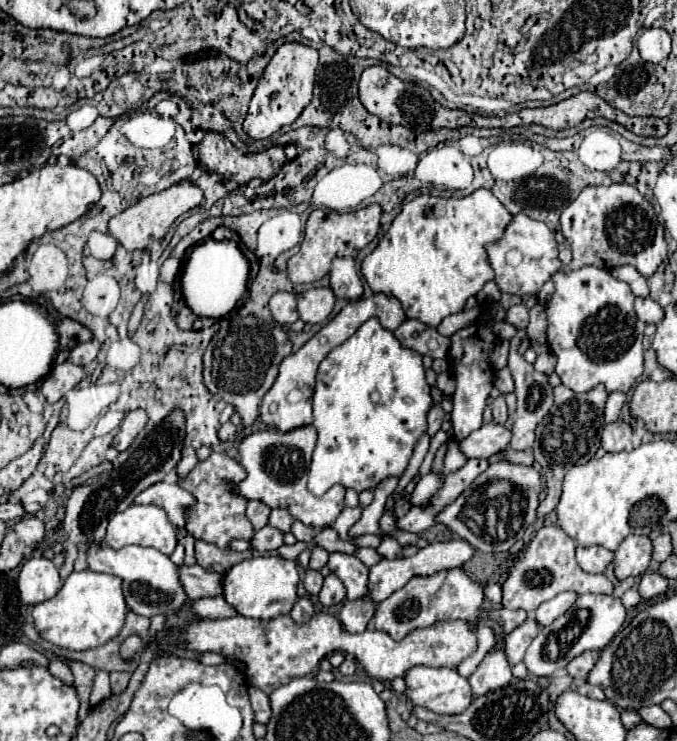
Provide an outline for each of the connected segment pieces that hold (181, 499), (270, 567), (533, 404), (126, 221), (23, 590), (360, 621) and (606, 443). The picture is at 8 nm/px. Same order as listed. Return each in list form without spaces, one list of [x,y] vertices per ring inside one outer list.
[[[157,482],[153,486],[149,486],[147,490],[143,490],[141,494],[137,494],[137,498],[133,500],[135,504],[157,504],[161,506],[169,520],[183,528],[185,526],[185,520],[183,520],[183,512],[195,502],[193,496],[179,488],[177,484],[169,484],[169,482]]]
[[[257,556],[243,560],[223,576],[223,598],[241,616],[269,620],[289,614],[297,600],[297,582],[299,574],[295,560],[285,560],[281,556]]]
[[[517,332],[511,342],[509,342],[509,358],[507,358],[507,366],[513,374],[515,380],[515,394],[517,394],[517,414],[515,414],[515,424],[513,424],[513,440],[511,440],[511,448],[513,450],[529,450],[535,442],[535,426],[545,418],[545,414],[551,410],[553,406],[553,388],[547,382],[547,376],[537,372],[533,368],[533,364],[525,362],[525,358],[517,352],[521,340],[527,338],[525,332]]]
[[[191,180],[173,184],[171,188],[167,188],[163,192],[157,192],[157,194],[151,194],[147,198],[141,198],[137,204],[133,204],[127,210],[123,210],[121,214],[113,216],[109,220],[109,234],[119,244],[123,244],[123,248],[127,248],[127,250],[145,250],[153,240],[161,240],[167,234],[167,230],[171,228],[171,224],[181,214],[185,214],[191,208],[203,204],[203,200],[205,200],[205,196],[203,196],[201,188],[197,184],[193,184]]]
[[[29,558],[19,572],[19,594],[25,606],[35,606],[51,600],[59,588],[61,578],[57,568],[47,558]]]
[[[345,600],[339,620],[349,632],[363,632],[375,614],[373,600]]]
[[[621,420],[615,424],[607,424],[601,434],[601,446],[605,448],[605,452],[611,452],[611,454],[623,452],[623,450],[633,450],[631,426]]]

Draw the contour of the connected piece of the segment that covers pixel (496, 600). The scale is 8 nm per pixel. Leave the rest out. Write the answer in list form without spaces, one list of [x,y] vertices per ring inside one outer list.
[[[487,584],[485,586],[485,596],[493,606],[501,606],[501,586],[499,584]]]

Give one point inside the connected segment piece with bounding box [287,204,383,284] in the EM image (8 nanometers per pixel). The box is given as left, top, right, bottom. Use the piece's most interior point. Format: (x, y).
(328, 235)

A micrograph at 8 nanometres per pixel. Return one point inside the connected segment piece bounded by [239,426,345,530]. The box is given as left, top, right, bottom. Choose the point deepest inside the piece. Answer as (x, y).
(277, 464)

